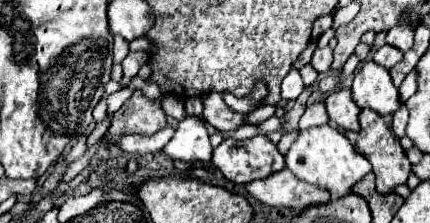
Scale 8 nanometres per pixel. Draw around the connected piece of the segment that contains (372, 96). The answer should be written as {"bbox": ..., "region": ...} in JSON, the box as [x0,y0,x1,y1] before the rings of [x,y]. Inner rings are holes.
{"bbox":[352,62,402,114],"region":[[[364,62],[358,70],[352,84],[352,98],[360,108],[370,108],[378,114],[394,114],[402,106],[388,70],[376,62]]]}

